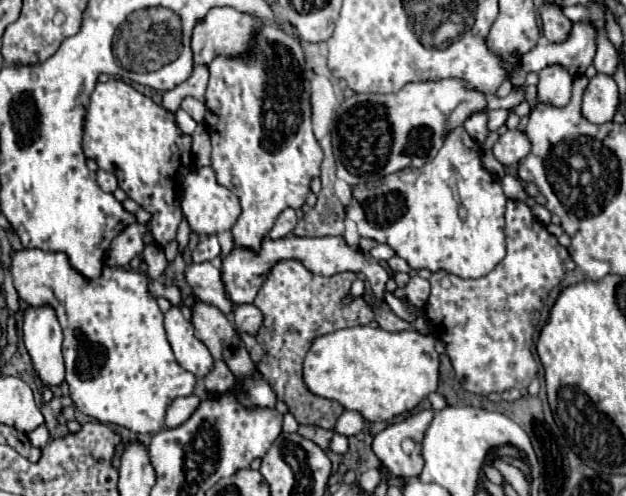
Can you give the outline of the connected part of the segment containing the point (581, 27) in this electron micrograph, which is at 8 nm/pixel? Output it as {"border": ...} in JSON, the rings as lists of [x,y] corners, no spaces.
{"border":[[[575,23],[571,35],[563,43],[537,45],[521,57],[523,69],[539,73],[547,65],[563,65],[571,77],[579,77],[593,63],[595,57],[595,29],[589,23]]]}

